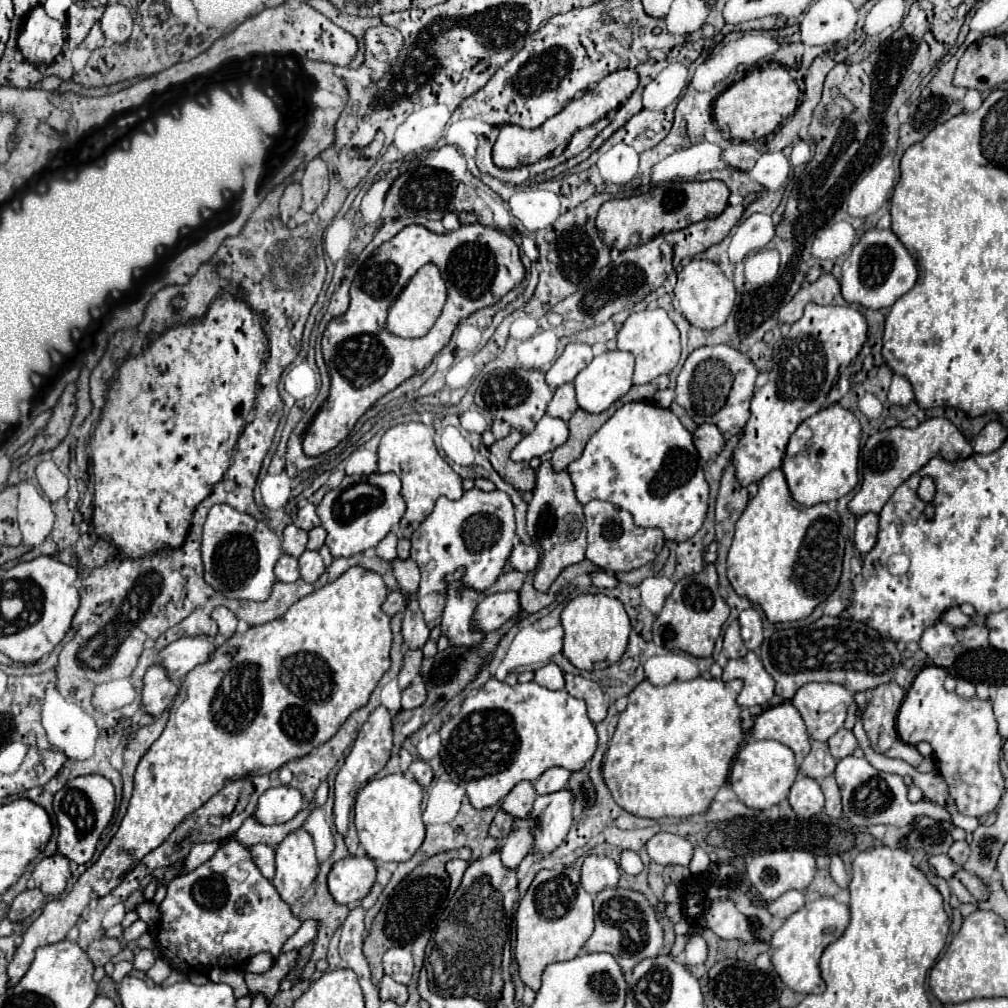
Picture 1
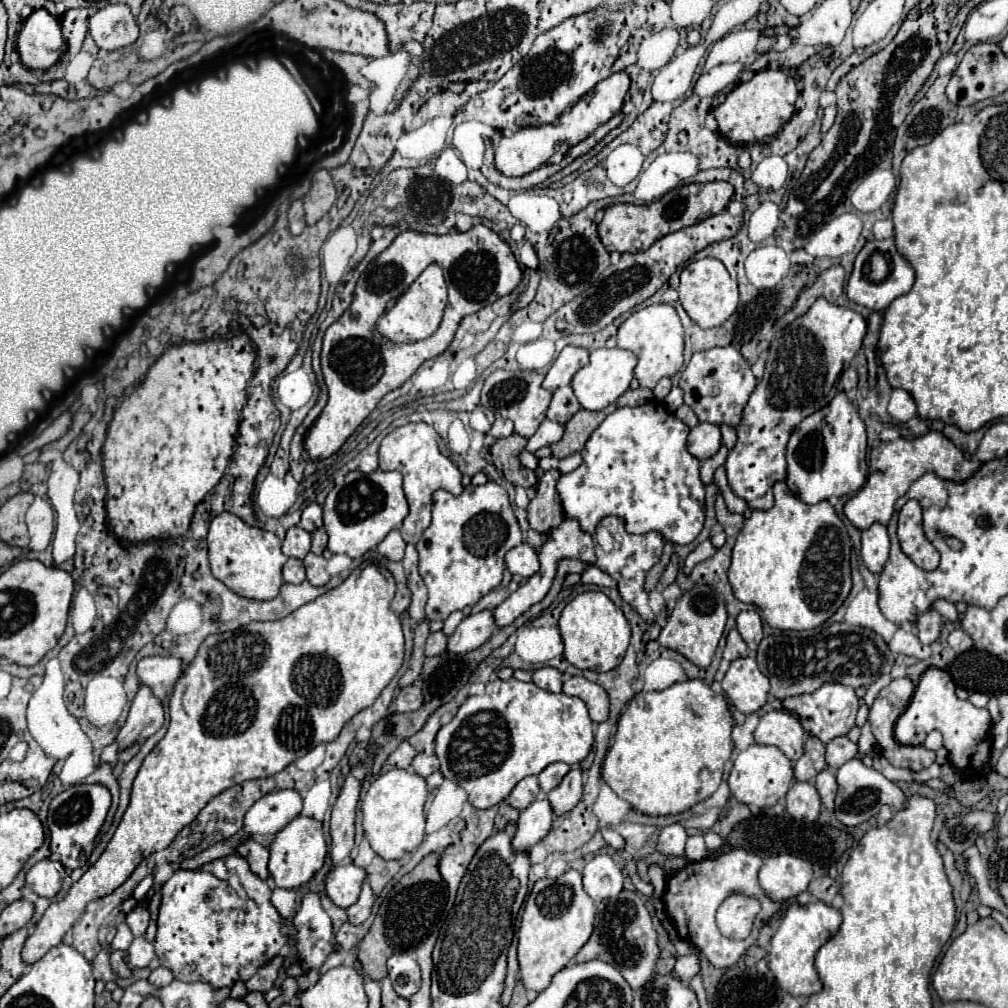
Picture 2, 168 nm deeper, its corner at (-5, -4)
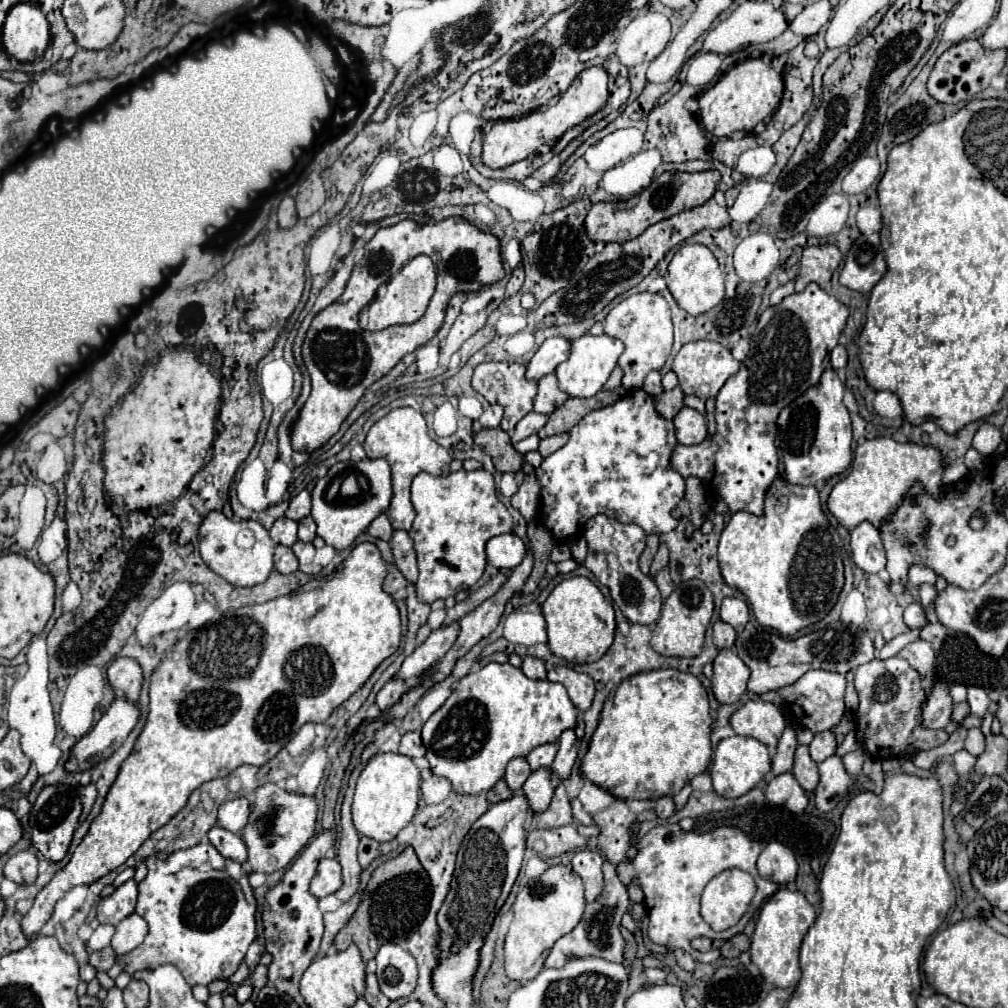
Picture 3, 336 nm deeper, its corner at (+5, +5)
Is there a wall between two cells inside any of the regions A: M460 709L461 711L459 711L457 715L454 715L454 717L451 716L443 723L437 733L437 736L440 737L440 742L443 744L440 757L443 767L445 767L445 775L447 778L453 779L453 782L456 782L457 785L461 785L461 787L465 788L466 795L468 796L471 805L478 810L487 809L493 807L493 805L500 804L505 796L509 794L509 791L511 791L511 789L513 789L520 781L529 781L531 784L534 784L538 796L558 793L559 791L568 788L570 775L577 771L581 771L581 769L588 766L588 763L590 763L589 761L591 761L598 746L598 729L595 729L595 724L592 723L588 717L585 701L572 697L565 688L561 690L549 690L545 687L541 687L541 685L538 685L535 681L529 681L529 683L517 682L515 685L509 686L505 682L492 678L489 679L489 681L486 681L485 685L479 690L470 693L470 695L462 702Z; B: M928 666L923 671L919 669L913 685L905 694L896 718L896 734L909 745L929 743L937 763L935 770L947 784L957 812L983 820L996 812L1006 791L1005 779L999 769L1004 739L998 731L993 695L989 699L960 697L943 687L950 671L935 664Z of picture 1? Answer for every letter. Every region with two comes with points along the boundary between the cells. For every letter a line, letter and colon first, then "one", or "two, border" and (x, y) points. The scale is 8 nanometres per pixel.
A: two, border (571, 774), (562, 766), (552, 766), (534, 783)
B: one

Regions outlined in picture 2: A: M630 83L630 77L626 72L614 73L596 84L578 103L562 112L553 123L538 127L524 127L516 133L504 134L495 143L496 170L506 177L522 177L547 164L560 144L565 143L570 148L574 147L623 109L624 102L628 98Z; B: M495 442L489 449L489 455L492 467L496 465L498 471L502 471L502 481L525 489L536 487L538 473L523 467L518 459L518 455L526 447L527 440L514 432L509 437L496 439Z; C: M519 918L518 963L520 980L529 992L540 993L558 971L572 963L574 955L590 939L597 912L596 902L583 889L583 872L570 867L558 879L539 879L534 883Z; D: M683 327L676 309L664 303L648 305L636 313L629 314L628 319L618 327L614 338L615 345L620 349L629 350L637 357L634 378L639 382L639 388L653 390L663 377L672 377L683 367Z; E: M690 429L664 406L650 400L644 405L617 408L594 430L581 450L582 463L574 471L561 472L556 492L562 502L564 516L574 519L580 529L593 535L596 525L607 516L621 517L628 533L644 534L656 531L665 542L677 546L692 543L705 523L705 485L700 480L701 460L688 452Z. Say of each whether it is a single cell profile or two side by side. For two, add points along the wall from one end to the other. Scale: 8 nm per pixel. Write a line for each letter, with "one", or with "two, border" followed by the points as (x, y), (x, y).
A: one
B: one
C: one
D: one
E: one

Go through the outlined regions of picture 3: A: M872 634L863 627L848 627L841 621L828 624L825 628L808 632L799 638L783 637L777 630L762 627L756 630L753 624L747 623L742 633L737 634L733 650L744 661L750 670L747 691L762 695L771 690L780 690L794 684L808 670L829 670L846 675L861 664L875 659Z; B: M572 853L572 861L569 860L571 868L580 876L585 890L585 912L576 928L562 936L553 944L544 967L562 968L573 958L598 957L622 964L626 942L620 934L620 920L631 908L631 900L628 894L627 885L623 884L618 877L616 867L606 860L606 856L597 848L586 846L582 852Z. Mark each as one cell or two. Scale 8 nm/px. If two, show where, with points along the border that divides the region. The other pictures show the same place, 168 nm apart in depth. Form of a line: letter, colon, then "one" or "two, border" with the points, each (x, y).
A: one
B: two, border (606, 860), (602, 864), (603, 887), (592, 901), (586, 902)

